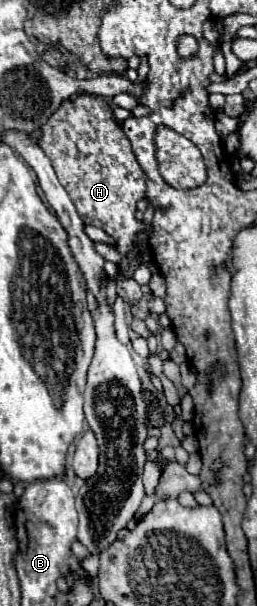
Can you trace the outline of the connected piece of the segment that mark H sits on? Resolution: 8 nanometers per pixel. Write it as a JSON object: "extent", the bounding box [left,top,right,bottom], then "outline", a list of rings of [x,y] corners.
{"extent":[38,95,150,255],"outline":[[[78,95],[74,101],[64,101],[42,127],[38,145],[50,157],[82,221],[112,235],[116,249],[126,255],[134,247],[136,233],[150,233],[150,227],[134,217],[136,203],[146,197],[146,173],[138,165],[128,137],[112,119],[110,111],[112,107],[94,95]]]}

